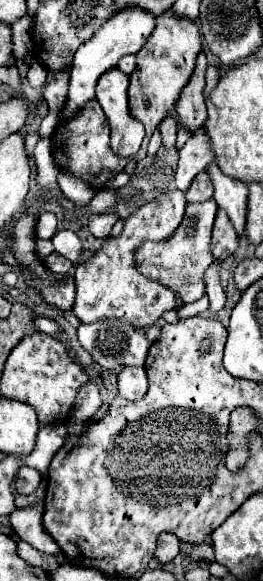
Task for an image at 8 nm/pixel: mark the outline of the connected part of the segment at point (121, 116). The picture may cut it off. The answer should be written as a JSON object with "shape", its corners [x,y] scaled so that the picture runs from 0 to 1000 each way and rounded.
{"shape":[[[449,117],[388,127],[365,148],[365,172],[418,207],[426,258],[464,269],[502,269],[525,262],[548,238],[548,217],[532,207],[502,203],[487,186],[487,131]]]}

